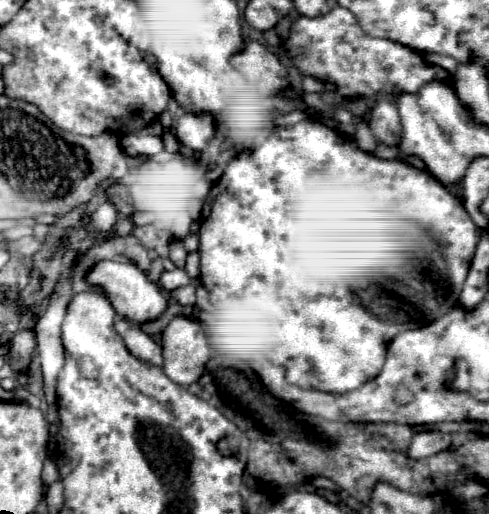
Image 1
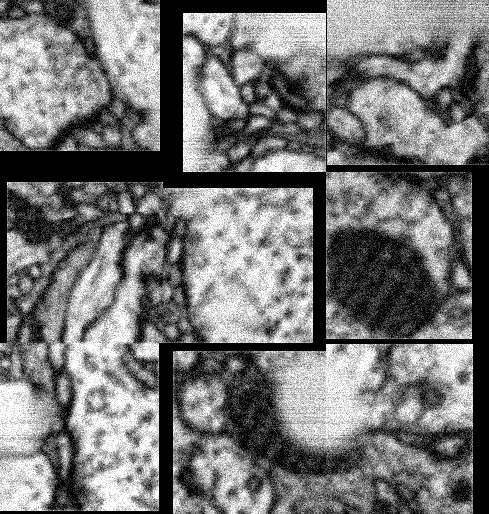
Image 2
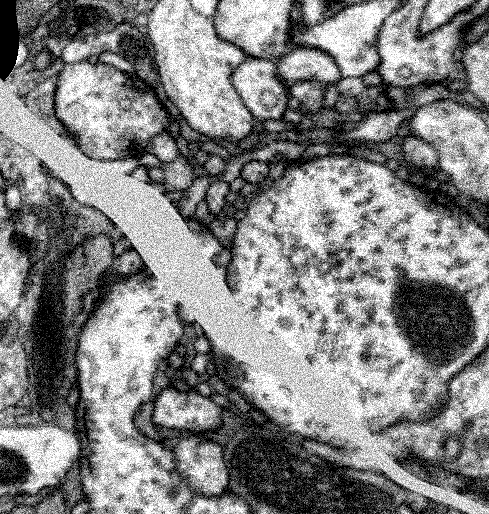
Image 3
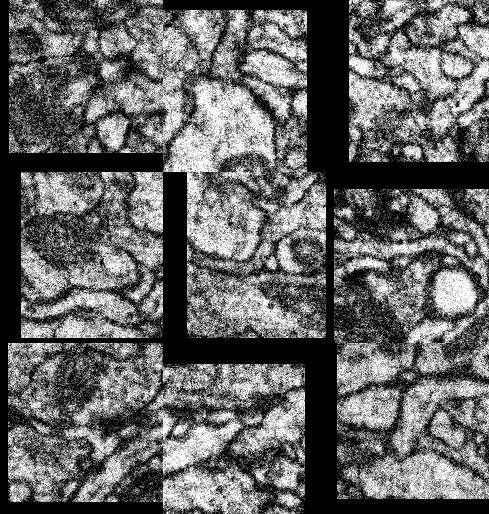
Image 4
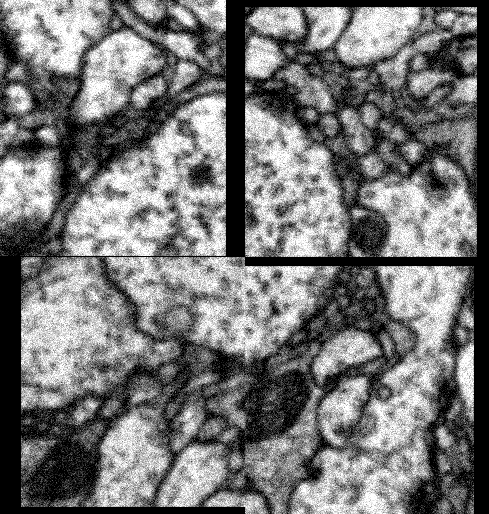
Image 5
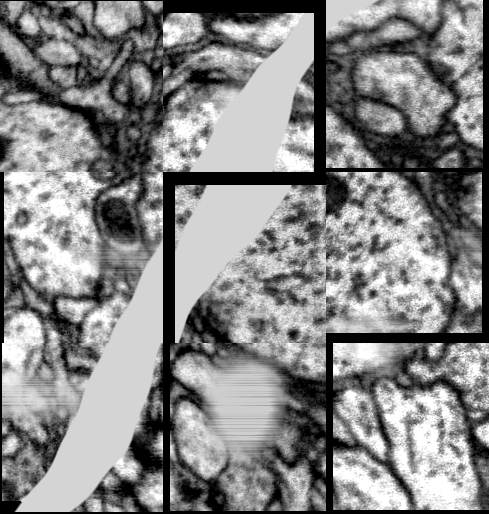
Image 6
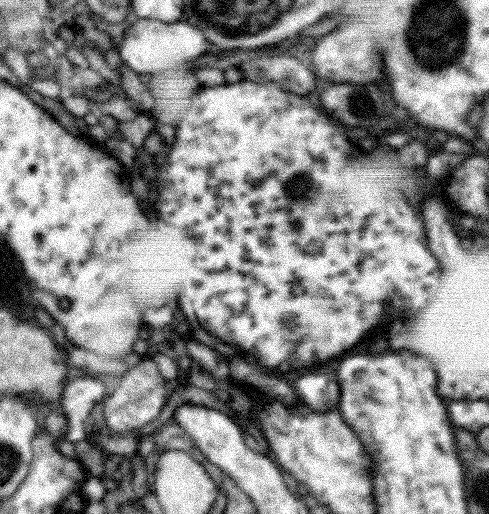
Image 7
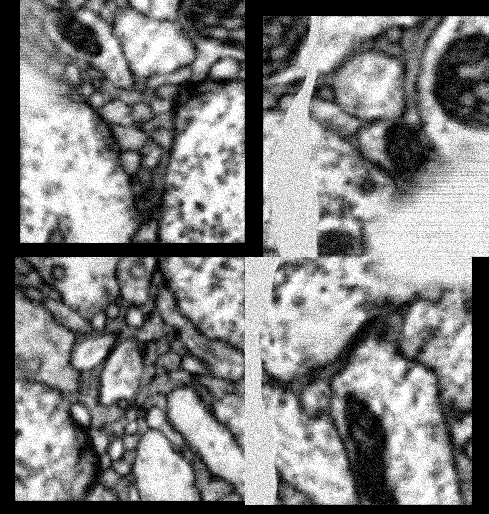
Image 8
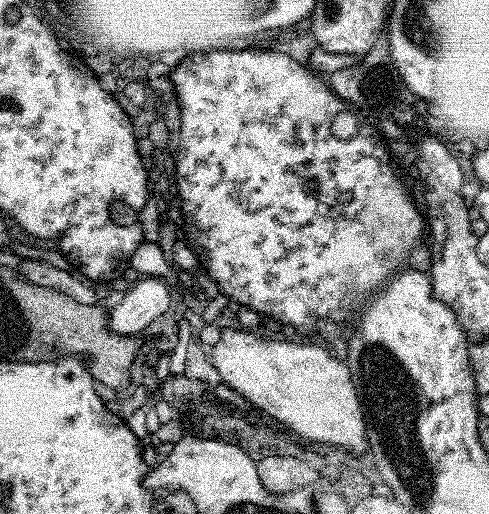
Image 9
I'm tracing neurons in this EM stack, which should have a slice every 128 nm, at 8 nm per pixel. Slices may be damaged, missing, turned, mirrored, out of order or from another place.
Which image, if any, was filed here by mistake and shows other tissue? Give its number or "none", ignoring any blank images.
4

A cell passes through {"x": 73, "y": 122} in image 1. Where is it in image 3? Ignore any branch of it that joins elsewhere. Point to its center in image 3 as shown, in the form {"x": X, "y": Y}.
{"x": 112, "y": 112}

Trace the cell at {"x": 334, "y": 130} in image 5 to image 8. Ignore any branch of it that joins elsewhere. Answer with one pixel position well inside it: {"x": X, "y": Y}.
{"x": 150, "y": 155}

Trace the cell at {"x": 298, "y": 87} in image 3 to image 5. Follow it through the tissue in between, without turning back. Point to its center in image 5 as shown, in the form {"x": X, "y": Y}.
{"x": 259, "y": 58}

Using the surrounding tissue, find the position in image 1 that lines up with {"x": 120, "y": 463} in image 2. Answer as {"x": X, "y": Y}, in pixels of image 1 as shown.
{"x": 106, "y": 430}

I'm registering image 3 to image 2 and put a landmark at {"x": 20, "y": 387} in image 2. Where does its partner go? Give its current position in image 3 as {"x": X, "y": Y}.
{"x": 31, "y": 443}

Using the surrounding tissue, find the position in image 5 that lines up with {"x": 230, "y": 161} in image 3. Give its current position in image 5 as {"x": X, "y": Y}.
{"x": 343, "y": 117}

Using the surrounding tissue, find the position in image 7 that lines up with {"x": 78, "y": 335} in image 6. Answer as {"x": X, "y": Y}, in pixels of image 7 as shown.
{"x": 117, "y": 402}

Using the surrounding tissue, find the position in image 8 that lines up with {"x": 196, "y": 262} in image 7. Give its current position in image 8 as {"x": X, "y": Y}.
{"x": 193, "y": 270}

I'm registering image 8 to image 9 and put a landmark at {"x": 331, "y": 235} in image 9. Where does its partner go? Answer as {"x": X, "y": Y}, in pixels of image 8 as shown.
{"x": 308, "y": 272}

